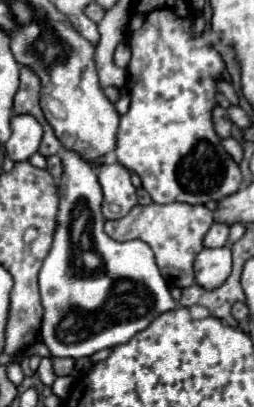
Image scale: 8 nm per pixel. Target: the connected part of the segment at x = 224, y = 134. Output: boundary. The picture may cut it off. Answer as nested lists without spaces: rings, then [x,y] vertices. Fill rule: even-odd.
[[[222,106],[214,108],[214,130],[220,138],[230,138],[232,134],[232,120],[228,116],[228,112]]]

